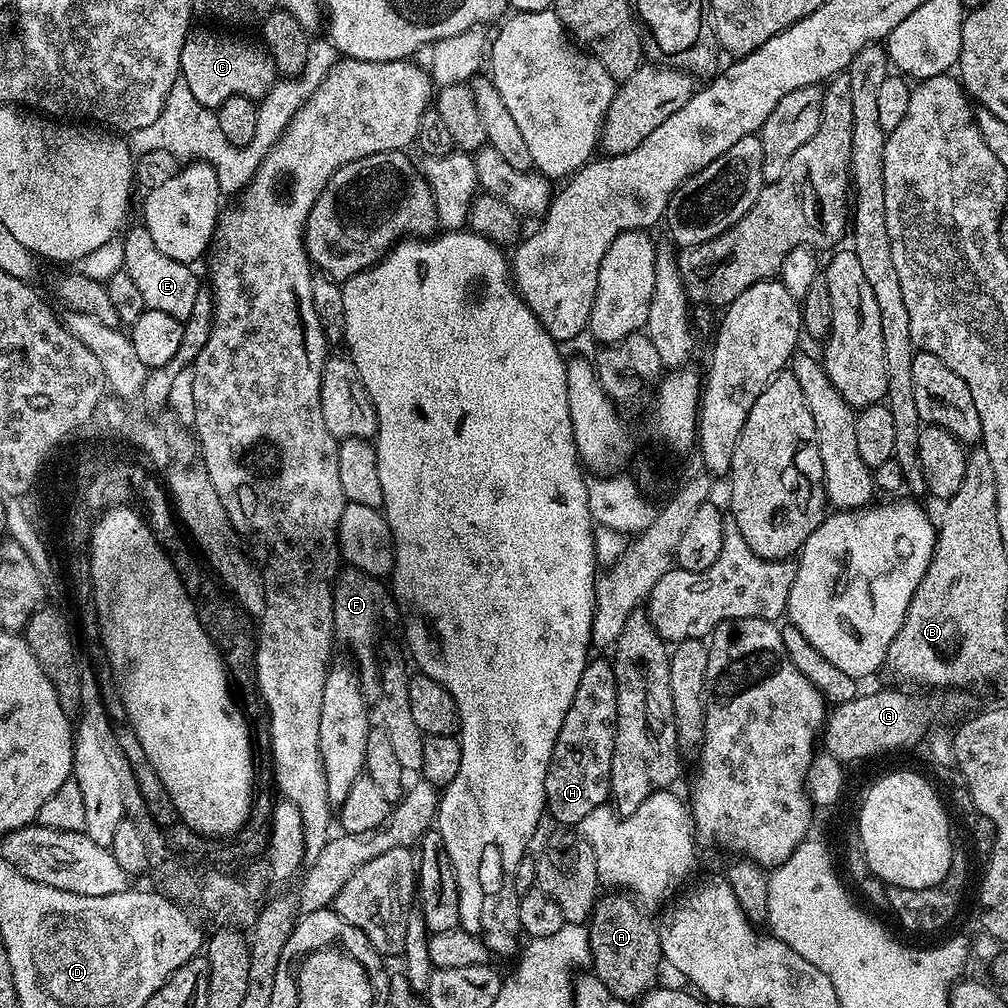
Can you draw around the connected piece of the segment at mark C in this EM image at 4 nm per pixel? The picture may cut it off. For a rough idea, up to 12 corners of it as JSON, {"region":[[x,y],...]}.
{"region":[[193,27],[180,75],[202,106],[259,101],[278,73],[259,43]]}

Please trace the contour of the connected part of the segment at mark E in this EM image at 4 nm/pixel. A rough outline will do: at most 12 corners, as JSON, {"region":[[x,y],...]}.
{"region":[[130,228],[124,271],[145,308],[190,318],[201,281],[162,254],[150,230]]}

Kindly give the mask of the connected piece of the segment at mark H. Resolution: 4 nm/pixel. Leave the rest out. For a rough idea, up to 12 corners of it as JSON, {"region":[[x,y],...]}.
{"region":[[589,659],[546,770],[546,812],[609,803],[618,690]]}

